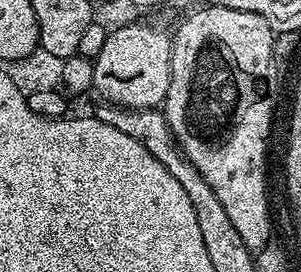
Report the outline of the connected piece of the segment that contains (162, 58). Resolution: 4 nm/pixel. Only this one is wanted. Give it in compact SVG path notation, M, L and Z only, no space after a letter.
M131 21L120 29L112 28L105 39L105 47L95 56L93 67L94 92L103 96L104 102L125 109L153 109L162 106L165 95L169 91L169 75L171 74L171 39L172 34L158 29L155 25L142 25L139 21Z

